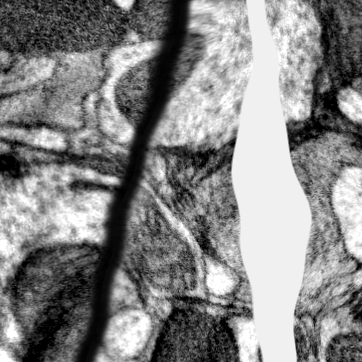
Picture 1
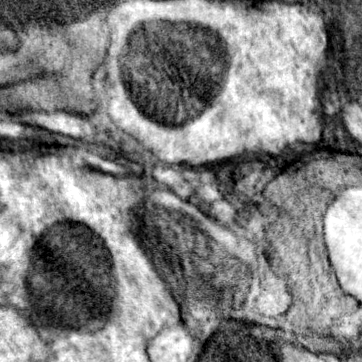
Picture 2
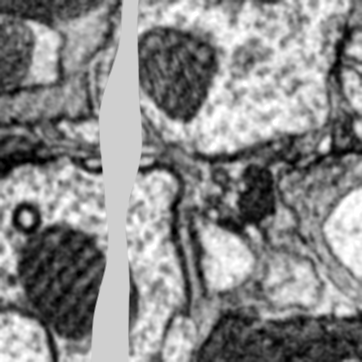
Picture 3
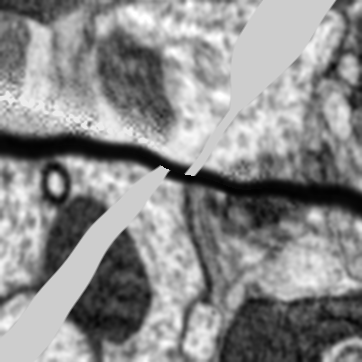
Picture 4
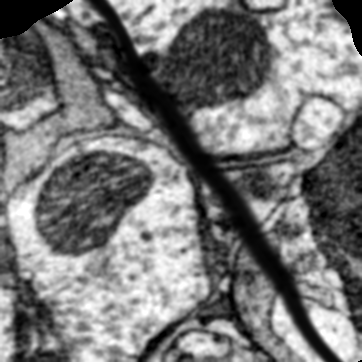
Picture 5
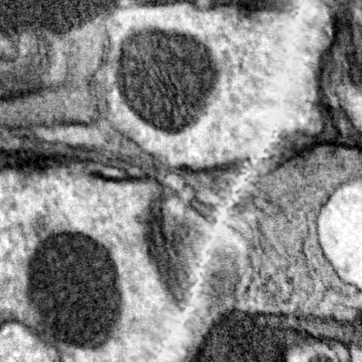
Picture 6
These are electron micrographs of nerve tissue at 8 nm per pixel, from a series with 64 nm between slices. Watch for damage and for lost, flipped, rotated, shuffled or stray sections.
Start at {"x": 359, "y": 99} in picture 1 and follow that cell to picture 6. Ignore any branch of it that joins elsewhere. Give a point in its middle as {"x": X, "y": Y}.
{"x": 361, "y": 113}

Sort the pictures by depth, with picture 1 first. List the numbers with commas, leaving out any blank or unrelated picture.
1, 2, 6, 5, 3, 4

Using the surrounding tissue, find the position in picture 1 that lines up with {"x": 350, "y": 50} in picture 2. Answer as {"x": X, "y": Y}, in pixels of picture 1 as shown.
{"x": 346, "y": 39}

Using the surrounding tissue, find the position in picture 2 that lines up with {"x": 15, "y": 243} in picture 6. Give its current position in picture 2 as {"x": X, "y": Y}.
{"x": 23, "y": 230}

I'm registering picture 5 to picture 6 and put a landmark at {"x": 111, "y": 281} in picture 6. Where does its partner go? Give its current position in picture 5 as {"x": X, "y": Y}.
{"x": 227, "y": 93}

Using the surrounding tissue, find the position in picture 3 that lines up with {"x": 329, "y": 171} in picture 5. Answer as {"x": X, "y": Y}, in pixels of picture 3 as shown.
{"x": 224, "y": 344}

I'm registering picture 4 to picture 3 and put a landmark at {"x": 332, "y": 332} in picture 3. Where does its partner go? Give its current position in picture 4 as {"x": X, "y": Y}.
{"x": 331, "y": 311}

